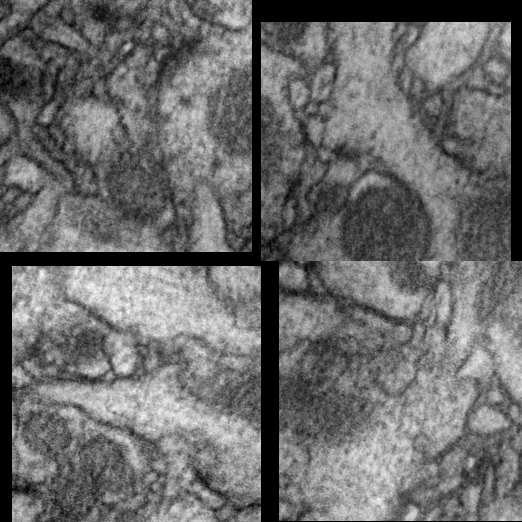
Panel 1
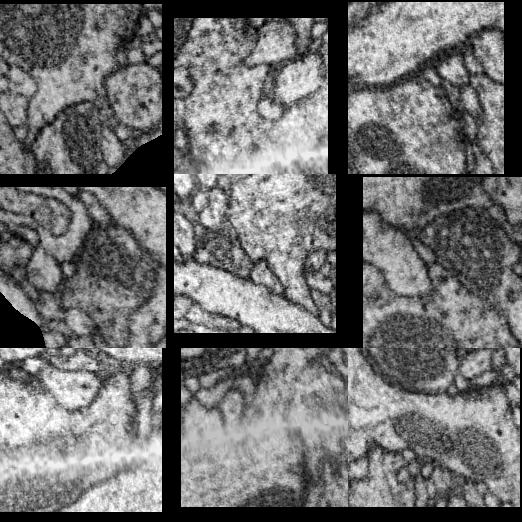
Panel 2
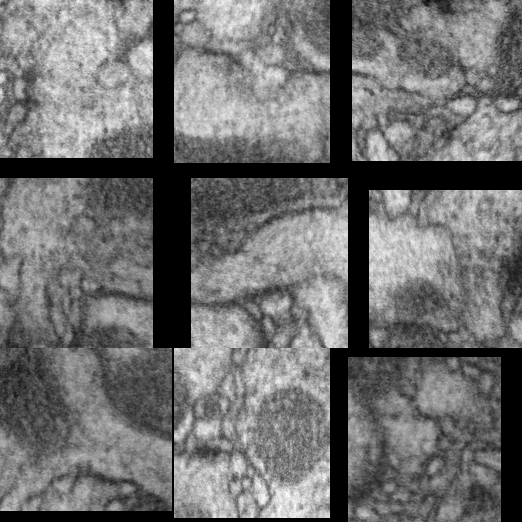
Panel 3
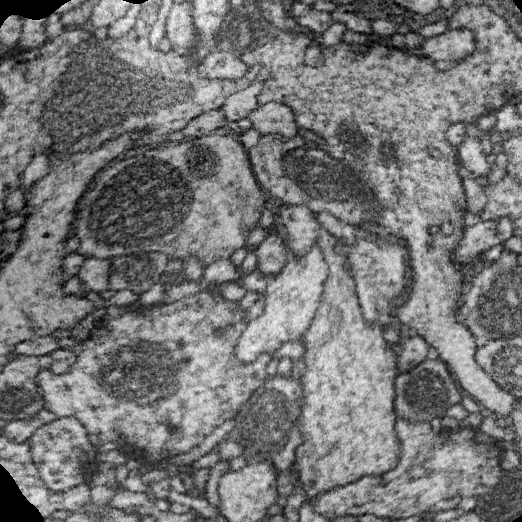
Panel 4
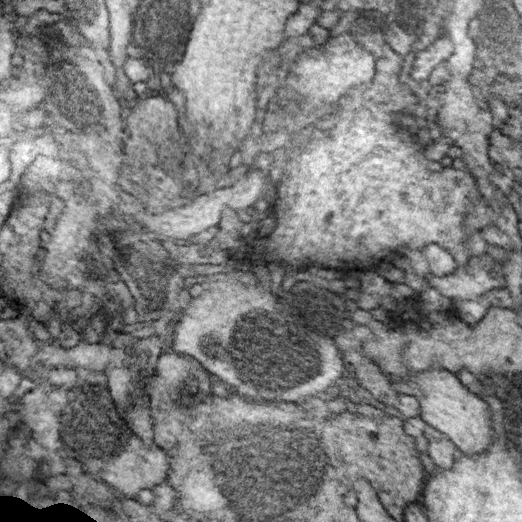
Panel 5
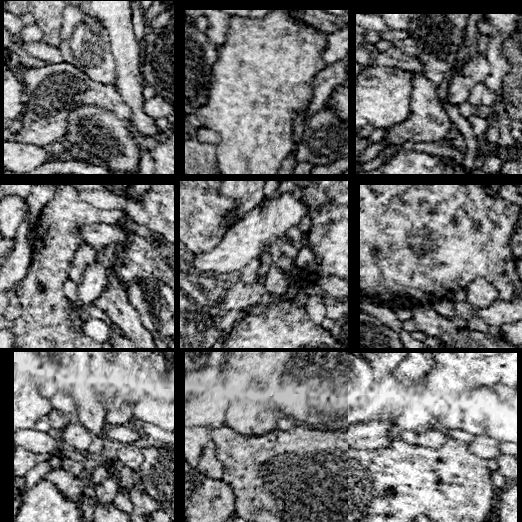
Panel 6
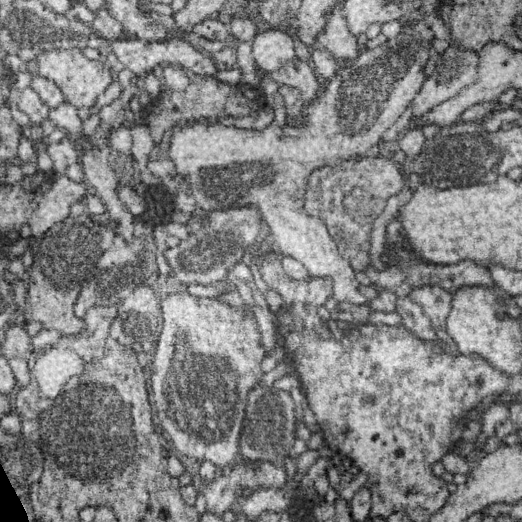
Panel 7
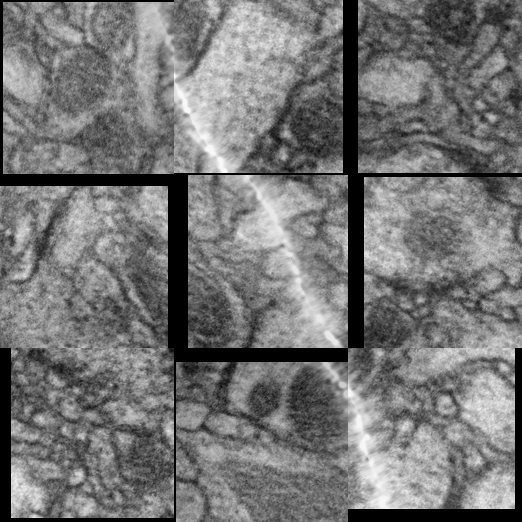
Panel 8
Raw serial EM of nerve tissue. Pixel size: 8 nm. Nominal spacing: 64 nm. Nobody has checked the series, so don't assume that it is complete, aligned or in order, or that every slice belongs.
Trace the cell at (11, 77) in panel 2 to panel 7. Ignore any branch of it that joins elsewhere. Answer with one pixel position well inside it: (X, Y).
(360, 505)

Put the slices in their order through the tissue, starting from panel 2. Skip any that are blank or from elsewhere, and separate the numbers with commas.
2, 3, 1, 4, 8, 6, 5, 7

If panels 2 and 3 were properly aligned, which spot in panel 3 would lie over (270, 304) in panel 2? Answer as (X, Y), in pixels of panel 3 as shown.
(8, 314)

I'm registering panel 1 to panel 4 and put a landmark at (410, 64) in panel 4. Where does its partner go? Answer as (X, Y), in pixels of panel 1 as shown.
(371, 515)

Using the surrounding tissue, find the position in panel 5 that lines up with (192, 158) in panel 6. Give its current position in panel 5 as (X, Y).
(153, 118)

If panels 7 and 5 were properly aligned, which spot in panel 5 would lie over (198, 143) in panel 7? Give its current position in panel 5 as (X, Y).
(56, 263)

